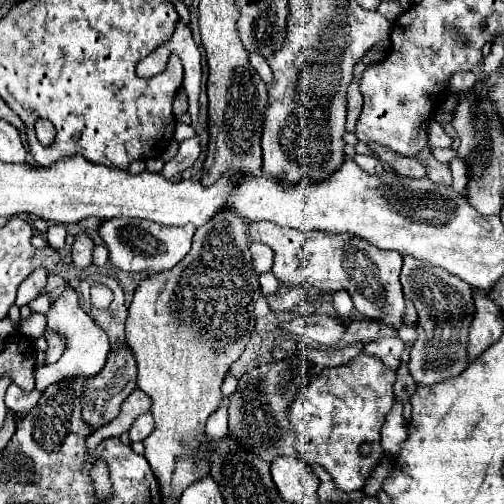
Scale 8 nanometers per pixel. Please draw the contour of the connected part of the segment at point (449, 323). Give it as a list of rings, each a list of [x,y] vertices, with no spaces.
[[[404,257],[400,283],[406,299],[410,299],[418,313],[418,339],[410,351],[410,375],[416,383],[434,385],[448,377],[460,375],[468,361],[466,343],[468,329],[474,319],[474,293],[468,283],[456,279],[452,273],[432,267],[432,263],[420,263],[418,259]]]

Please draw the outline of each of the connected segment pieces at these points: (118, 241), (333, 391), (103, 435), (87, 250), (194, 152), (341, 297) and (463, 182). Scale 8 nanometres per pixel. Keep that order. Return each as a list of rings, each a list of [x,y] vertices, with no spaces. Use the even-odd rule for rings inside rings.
[[[110,219],[108,223],[102,223],[100,237],[104,239],[108,251],[110,251],[110,263],[124,271],[148,271],[148,273],[160,273],[166,269],[172,269],[176,263],[180,263],[186,253],[192,247],[192,235],[196,227],[184,225],[182,229],[142,221],[142,219]]]
[[[360,353],[358,357],[354,357],[344,367],[334,367],[334,369],[328,369],[328,371],[322,371],[320,375],[316,375],[310,381],[310,385],[306,387],[306,391],[300,393],[292,401],[290,419],[292,419],[292,429],[296,431],[296,449],[300,451],[304,461],[322,465],[332,475],[332,479],[340,491],[362,489],[366,479],[370,477],[372,469],[384,457],[384,451],[380,447],[380,427],[384,423],[386,413],[394,405],[394,393],[392,393],[394,379],[396,379],[396,373],[392,369],[388,369],[378,359],[374,359],[366,353]],[[362,443],[370,445],[368,457],[364,457],[360,453]]]
[[[134,389],[121,405],[119,415],[102,427],[98,431],[94,431],[92,437],[88,437],[88,451],[94,451],[94,447],[108,439],[108,437],[114,437],[114,435],[122,435],[130,429],[134,419],[142,413],[150,411],[150,401],[148,401],[148,395],[142,393],[140,389]]]
[[[86,233],[76,235],[76,241],[72,245],[72,261],[76,267],[86,269],[92,263],[92,247],[94,243]]]
[[[192,137],[192,139],[182,141],[176,157],[164,165],[164,169],[162,169],[164,177],[170,179],[176,173],[182,173],[184,169],[192,167],[192,163],[198,159],[198,155],[200,155],[200,139],[198,137]]]
[[[336,291],[336,293],[332,293],[332,305],[334,305],[334,309],[336,309],[336,313],[340,317],[346,317],[354,309],[348,291]]]
[[[454,157],[450,163],[450,169],[452,169],[452,177],[454,177],[452,187],[464,195],[466,185],[468,185],[468,165],[460,157]]]

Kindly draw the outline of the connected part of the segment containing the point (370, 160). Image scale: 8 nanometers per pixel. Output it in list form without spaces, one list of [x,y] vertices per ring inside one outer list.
[[[356,155],[354,161],[356,161],[364,171],[368,171],[368,173],[376,173],[376,175],[380,175],[380,173],[384,171],[380,159],[374,157],[374,155]]]

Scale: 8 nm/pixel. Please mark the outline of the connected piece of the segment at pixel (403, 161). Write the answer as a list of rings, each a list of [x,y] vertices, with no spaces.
[[[396,157],[396,163],[392,165],[396,169],[396,173],[404,175],[404,177],[412,177],[412,179],[420,179],[420,177],[426,177],[424,173],[424,167],[418,163],[418,159],[414,157]]]

